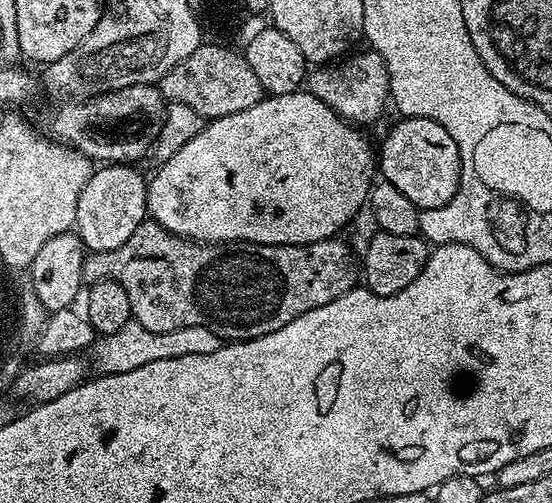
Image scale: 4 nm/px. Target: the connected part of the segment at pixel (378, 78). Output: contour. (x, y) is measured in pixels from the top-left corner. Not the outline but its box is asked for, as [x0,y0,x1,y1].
[306,50,390,126]

